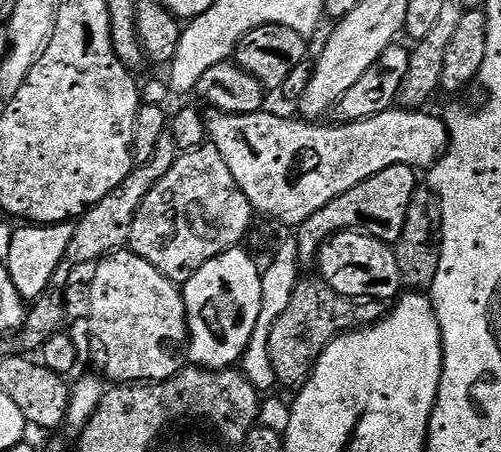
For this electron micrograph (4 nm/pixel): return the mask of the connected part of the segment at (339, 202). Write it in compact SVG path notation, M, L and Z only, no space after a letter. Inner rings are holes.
M390 165L390 169L382 169L382 173L374 173L366 181L354 185L346 193L342 193L330 205L322 205L314 217L301 223L295 232L298 241L298 253L301 264L315 264L320 246L328 242L338 231L363 231L365 235L373 235L383 243L395 245L406 222L406 209L410 209L410 197L414 197L418 186L417 168L406 165Z

